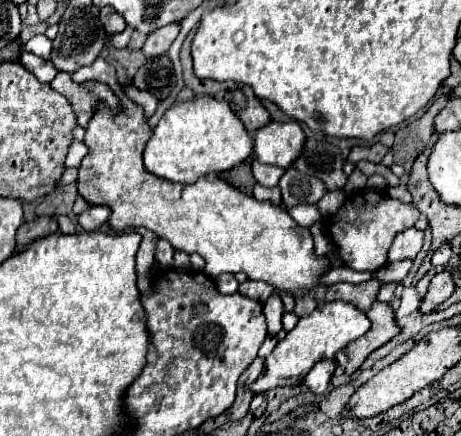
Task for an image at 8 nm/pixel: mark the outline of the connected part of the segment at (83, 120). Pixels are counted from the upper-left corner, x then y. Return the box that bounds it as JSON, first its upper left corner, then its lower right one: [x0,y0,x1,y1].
[50,73,124,127]

